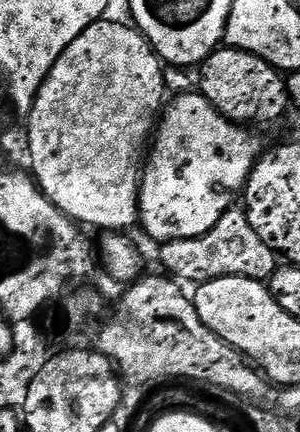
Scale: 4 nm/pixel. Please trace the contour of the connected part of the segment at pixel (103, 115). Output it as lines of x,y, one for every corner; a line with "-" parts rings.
98,21
92,23
83,33
79,33
79,37
75,37
75,41
71,41
71,45
67,45
63,57
59,57
59,61
55,61
51,73
41,86
39,93
35,97
35,105
29,110
27,116
27,122
29,122
29,159
33,162
31,174
37,180
37,185
40,187
41,192
64,215
68,215
70,219
76,221
78,224
84,225
86,228
101,227
100,230
102,232
124,232
126,229
129,229
125,227
133,227
136,223
138,226
139,172
143,167
143,152
146,150
151,136
154,134
155,124
158,122
159,116
163,111
163,104
166,102
164,69
166,70
162,60
158,59
156,51
153,50
153,46
137,30
136,26
117,25

